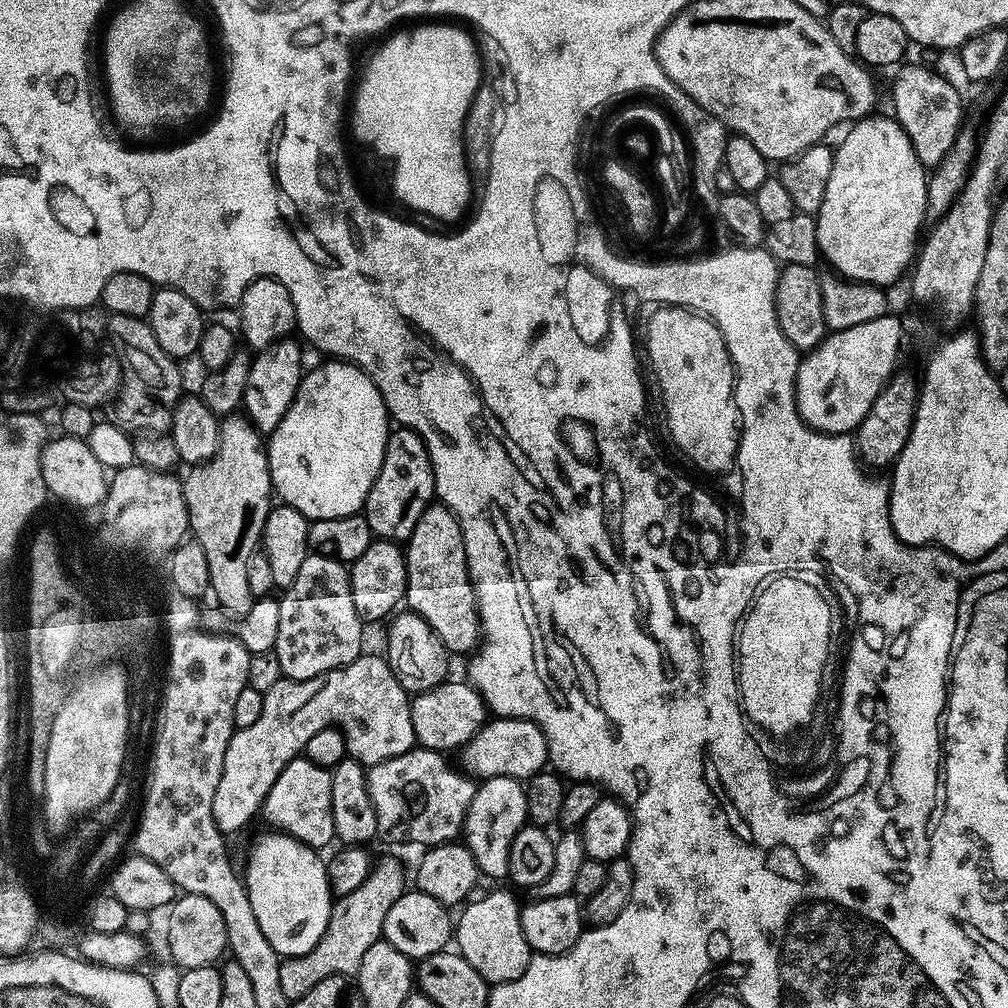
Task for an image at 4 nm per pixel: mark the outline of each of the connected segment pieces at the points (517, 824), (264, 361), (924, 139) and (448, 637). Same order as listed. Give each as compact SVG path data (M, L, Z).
M490 778L477 787L474 802L470 804L468 816L464 820L462 840L467 844L470 854L474 854L474 860L485 877L489 876L492 880L501 879L502 881L507 877L512 843L529 820L528 790L521 781L514 778Z
M292 338L279 340L269 348L259 349L252 356L252 365L248 375L248 385L244 391L243 415L261 434L275 432L278 422L292 408L297 392L300 391L300 382L306 372L304 356Z
M912 64L909 68L901 67L896 81L892 84L892 108L894 119L900 123L902 130L910 138L914 146L914 154L920 159L925 169L935 170L948 157L950 150L961 139L960 123L964 120L964 104L960 101L961 89L952 84L947 76L931 68L923 68L920 64Z
M433 502L428 505L418 520L418 526L414 526L414 534L410 534L406 541L404 561L408 579L407 607L426 618L430 630L442 638L449 653L475 653L482 643L476 585L468 573L468 555L462 526L445 504Z

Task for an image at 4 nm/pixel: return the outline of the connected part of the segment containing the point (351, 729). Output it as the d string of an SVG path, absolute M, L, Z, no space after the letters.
M361 654L353 664L335 668L318 678L309 680L282 678L264 693L262 718L258 718L254 726L236 728L226 746L224 773L218 782L218 790L214 790L212 813L216 825L221 832L231 834L231 832L242 831L255 816L257 819L264 807L266 794L270 794L270 786L274 786L278 774L282 774L284 767L303 753L306 742L310 742L310 738L314 738L318 730L329 725L340 730L348 747L347 755L362 765L371 766L378 762L386 762L390 758L398 758L400 754L406 754L417 747L414 722L410 718L411 709L410 693L398 682L398 678L392 673L392 668L383 655Z

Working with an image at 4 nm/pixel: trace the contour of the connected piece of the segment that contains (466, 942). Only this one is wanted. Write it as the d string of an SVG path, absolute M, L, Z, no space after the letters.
M496 892L493 896L475 900L463 909L465 912L454 924L454 944L458 952L489 985L509 984L522 978L534 953L526 942L526 934L522 934L521 905L516 904L515 898L508 892Z

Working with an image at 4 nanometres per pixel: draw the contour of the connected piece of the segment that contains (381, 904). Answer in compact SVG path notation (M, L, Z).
M392 856L385 860L377 859L366 882L358 886L354 894L341 896L333 903L326 934L322 934L318 946L314 946L310 954L281 959L278 975L286 998L290 1001L302 998L302 994L306 994L306 990L311 990L313 986L318 986L322 978L351 977L359 973L362 958L366 958L366 950L370 950L370 946L374 946L374 942L384 935L384 923L390 906L394 906L394 902L398 902L405 891L403 866Z

